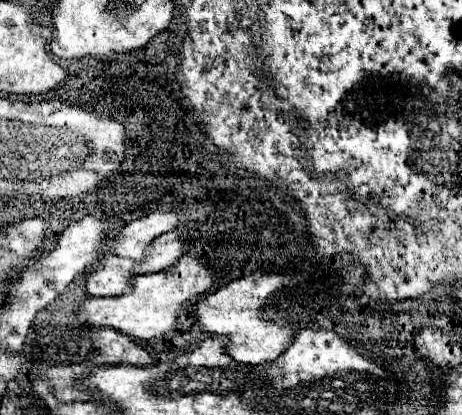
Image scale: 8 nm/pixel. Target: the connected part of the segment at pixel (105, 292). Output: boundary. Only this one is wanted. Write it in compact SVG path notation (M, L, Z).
M104 255L86 277L86 293L92 297L120 295L130 287L132 259L120 259L116 255Z

